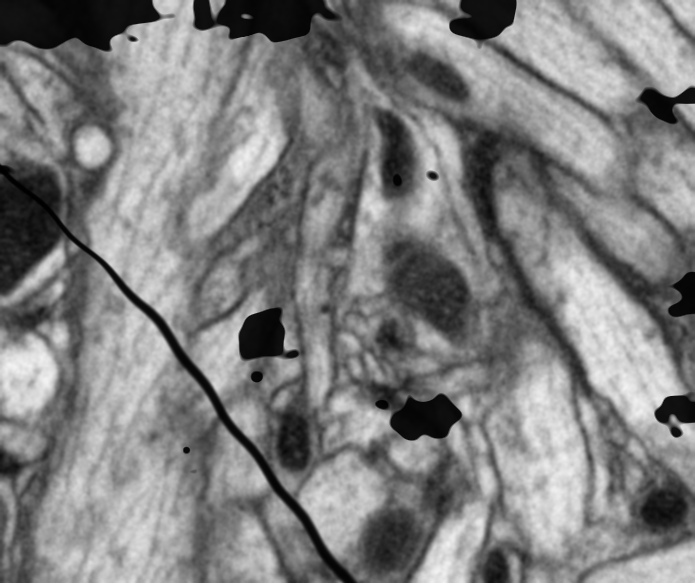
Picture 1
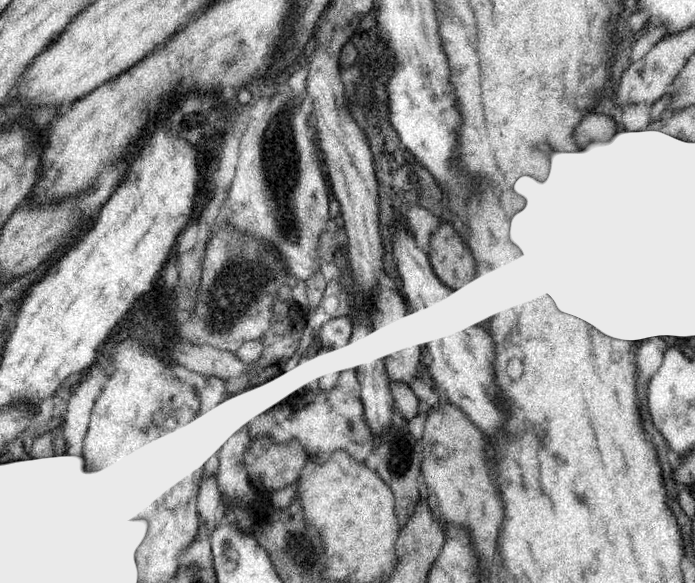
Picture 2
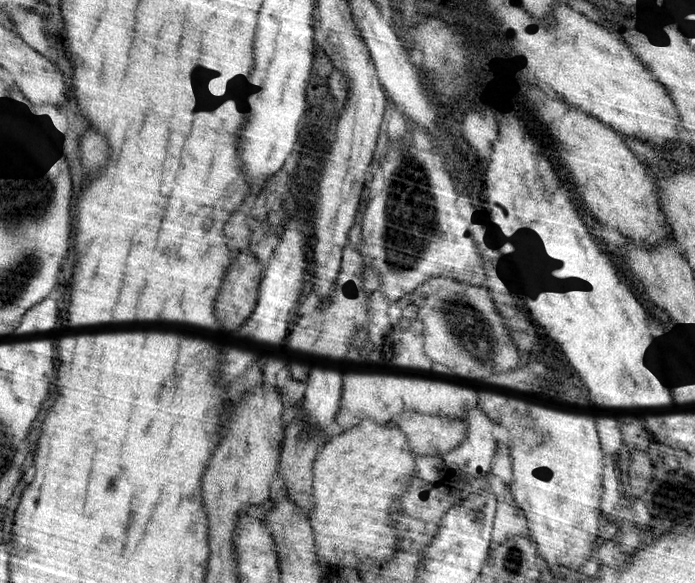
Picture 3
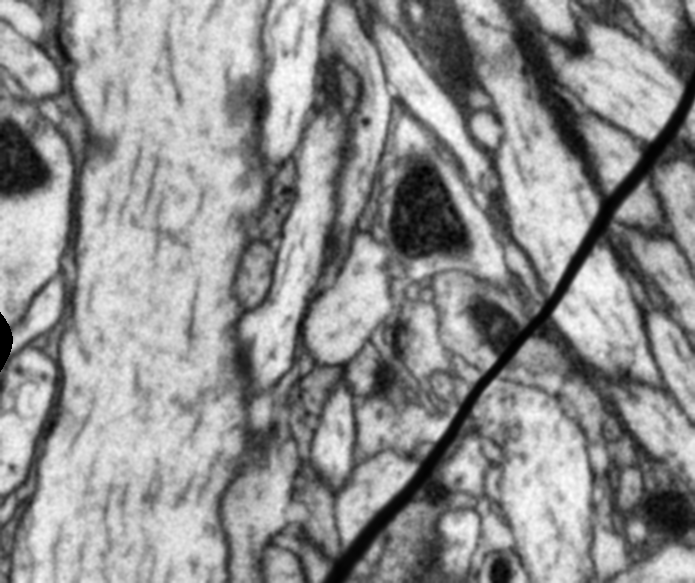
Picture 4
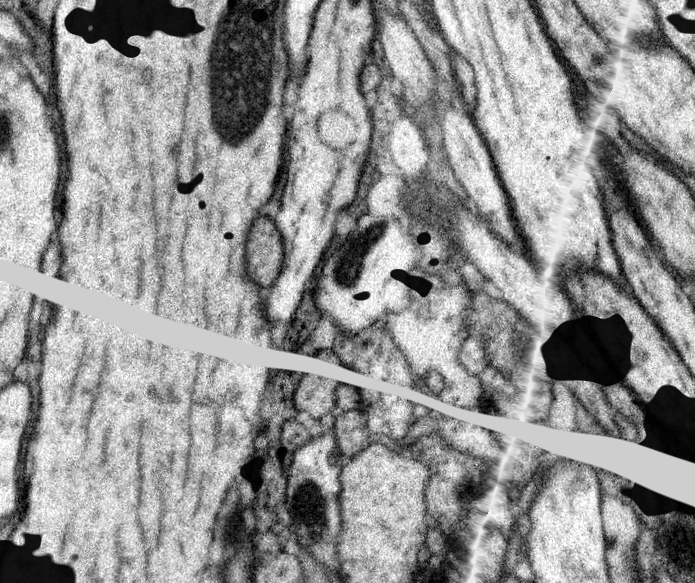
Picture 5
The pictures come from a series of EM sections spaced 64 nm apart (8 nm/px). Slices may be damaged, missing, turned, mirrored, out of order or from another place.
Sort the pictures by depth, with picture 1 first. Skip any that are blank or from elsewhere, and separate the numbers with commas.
1, 2, 3, 4, 5

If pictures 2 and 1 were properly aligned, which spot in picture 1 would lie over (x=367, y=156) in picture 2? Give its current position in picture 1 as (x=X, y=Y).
(x=313, y=178)

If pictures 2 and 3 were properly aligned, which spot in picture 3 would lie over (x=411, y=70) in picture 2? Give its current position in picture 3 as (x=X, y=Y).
(x=274, y=96)

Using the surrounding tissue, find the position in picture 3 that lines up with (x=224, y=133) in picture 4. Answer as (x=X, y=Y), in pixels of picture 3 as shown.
(x=218, y=140)

